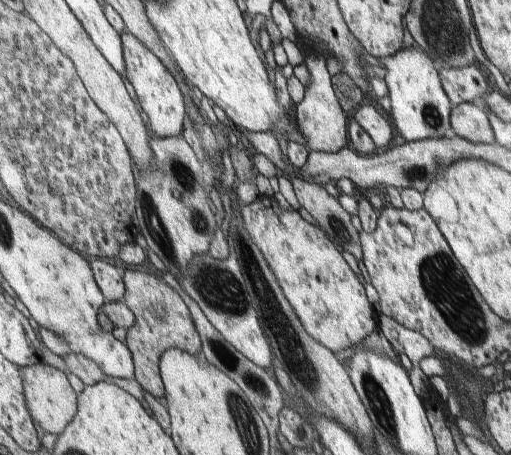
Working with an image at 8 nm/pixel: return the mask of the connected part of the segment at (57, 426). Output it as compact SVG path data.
M40 361L37 365L30 365L22 369L22 375L26 405L29 407L34 423L41 432L60 436L78 414L78 395L74 387L70 385L67 373Z

